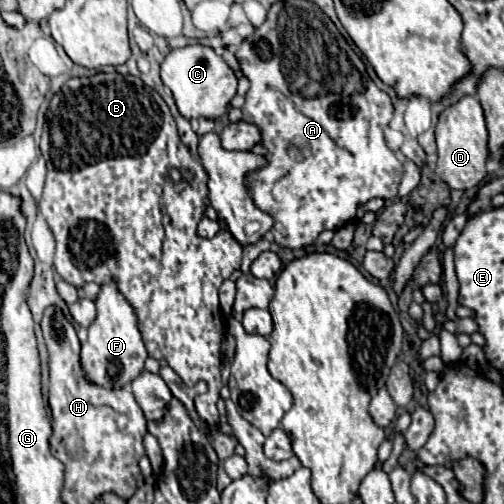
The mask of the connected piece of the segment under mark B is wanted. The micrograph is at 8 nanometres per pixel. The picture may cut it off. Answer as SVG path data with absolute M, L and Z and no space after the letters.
M102 72L102 74L94 74L90 78L86 78L86 76L70 78L50 100L50 106L46 110L46 124L44 124L44 132L42 132L42 140L40 140L40 150L42 150L42 156L46 160L48 174L46 174L46 186L44 186L42 198L38 202L38 210L44 216L44 220L48 222L50 230L54 232L54 238L56 238L56 256L54 256L56 272L76 288L82 288L86 282L96 282L100 286L110 284L112 276L114 276L120 294L134 308L140 334L146 336L148 356L156 358L156 360L166 358L170 368L182 378L182 382L186 386L194 386L198 380L204 380L208 384L208 392L198 394L194 402L196 402L196 410L198 410L200 418L206 420L210 426L216 426L218 424L216 402L220 398L220 388L222 388L222 382L220 382L220 364L222 364L220 362L220 344L222 344L222 338L226 332L224 316L222 316L222 310L218 304L218 288L236 268L240 268L242 246L232 236L216 236L212 240L206 240L206 238L200 238L196 234L196 226L202 220L204 210L210 206L208 174L198 160L192 160L188 148L180 142L176 122L174 122L166 102L162 100L162 96L154 88L146 86L136 76L122 76L118 72L110 72L110 74Z

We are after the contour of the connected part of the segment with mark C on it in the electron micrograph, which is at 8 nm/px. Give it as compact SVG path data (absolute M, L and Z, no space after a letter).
M184 46L168 52L168 56L162 62L160 78L164 86L168 86L174 94L176 106L182 116L190 118L218 118L228 110L230 100L236 94L236 76L232 68L208 46Z

